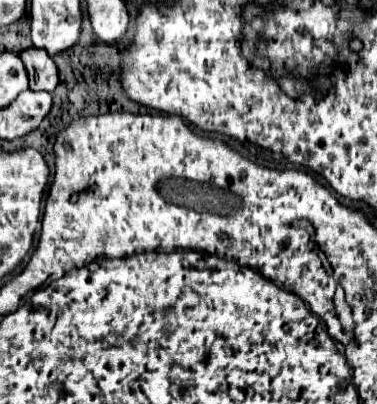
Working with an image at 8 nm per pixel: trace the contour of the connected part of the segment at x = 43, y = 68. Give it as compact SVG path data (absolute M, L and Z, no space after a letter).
M37 47L25 49L21 53L21 59L25 67L33 67L33 71L29 71L31 91L49 91L49 93L55 91L55 87L59 85L59 69L43 49Z

